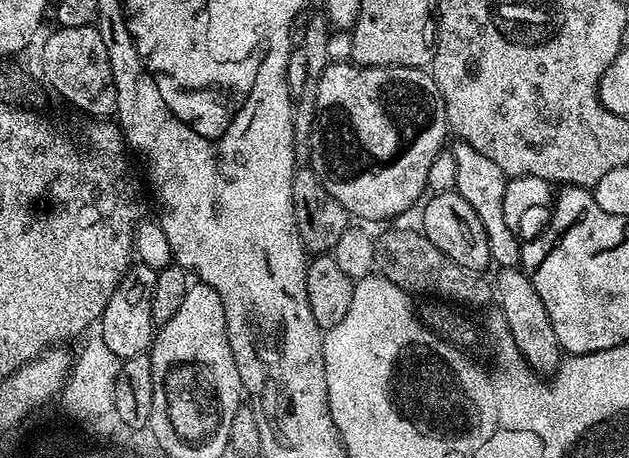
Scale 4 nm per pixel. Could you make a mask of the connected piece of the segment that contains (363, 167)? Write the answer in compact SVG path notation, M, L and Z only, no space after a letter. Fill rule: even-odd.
M332 60L318 80L310 169L322 180L326 192L330 192L330 196L334 196L334 200L338 200L353 219L380 222L383 218L396 218L406 213L416 201L419 203L428 190L430 164L434 164L434 156L445 149L449 138L446 104L427 69L358 66L348 60Z

